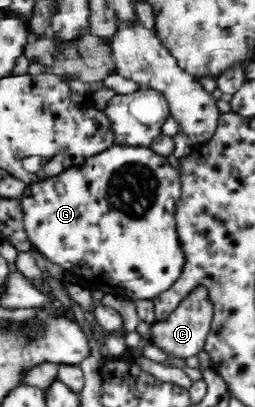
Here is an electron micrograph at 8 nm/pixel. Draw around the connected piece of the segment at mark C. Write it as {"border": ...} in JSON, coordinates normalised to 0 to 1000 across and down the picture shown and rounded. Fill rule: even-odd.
{"border":[[[800,703],[769,705],[737,737],[714,740],[651,789],[588,796],[580,813],[584,845],[620,853],[651,880],[725,882],[800,860],[796,843],[808,833],[831,789],[831,757],[816,740],[816,717]]]}

